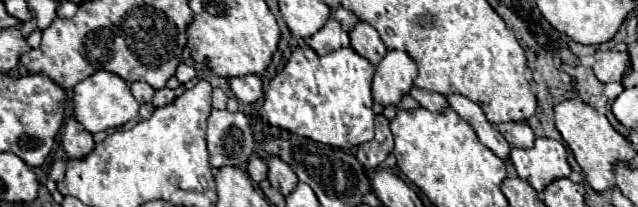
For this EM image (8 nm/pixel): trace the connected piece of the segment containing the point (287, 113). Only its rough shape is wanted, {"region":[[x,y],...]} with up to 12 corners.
{"region":[[296,49],[260,115],[324,145],[374,137],[376,67]]}

